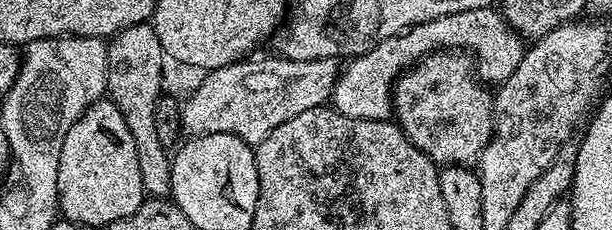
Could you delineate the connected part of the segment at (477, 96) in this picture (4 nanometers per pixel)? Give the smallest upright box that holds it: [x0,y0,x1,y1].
[393,49,493,165]

